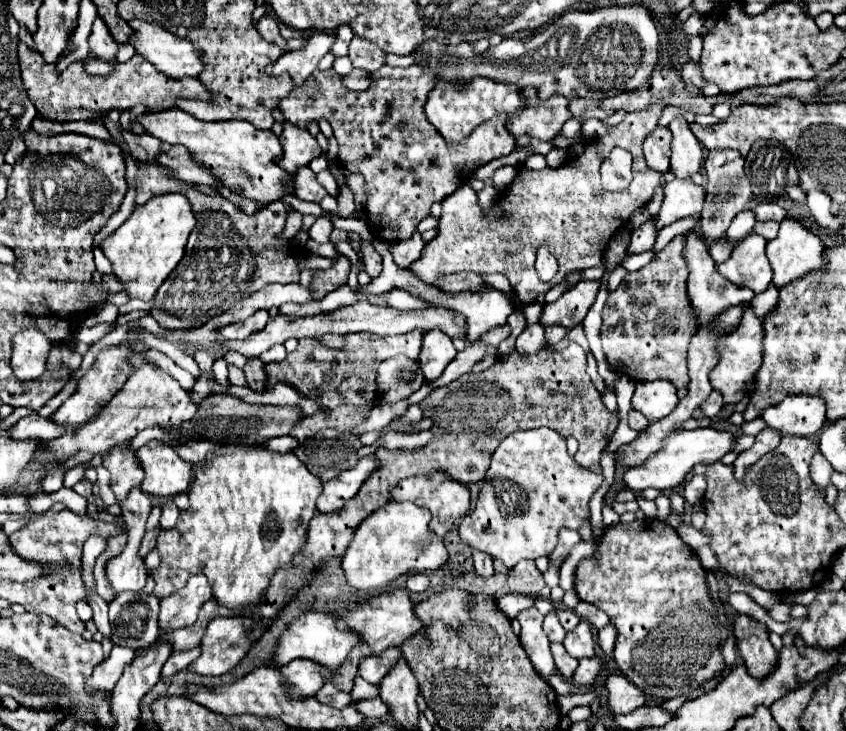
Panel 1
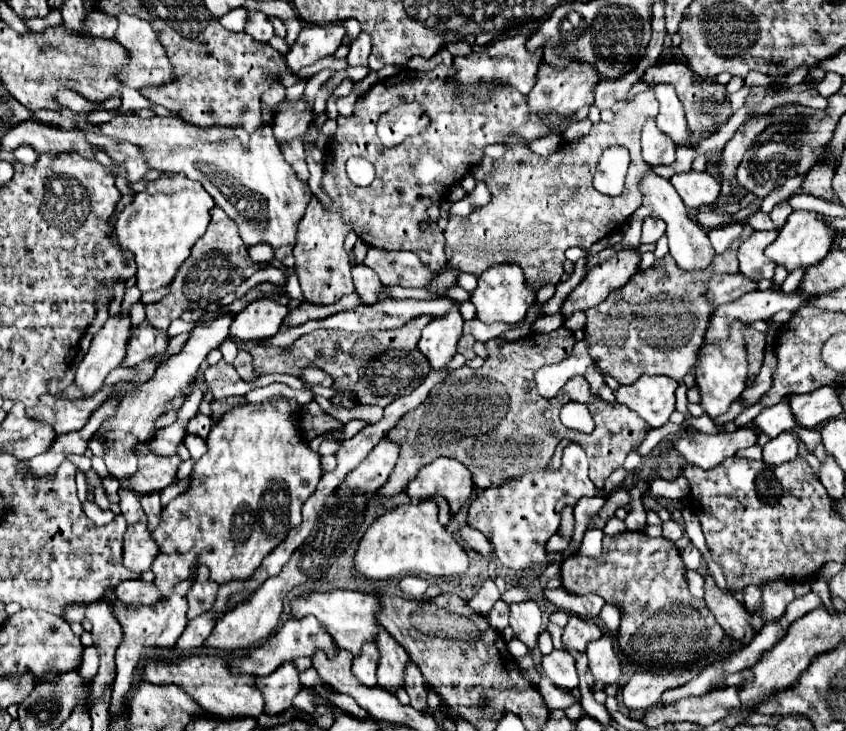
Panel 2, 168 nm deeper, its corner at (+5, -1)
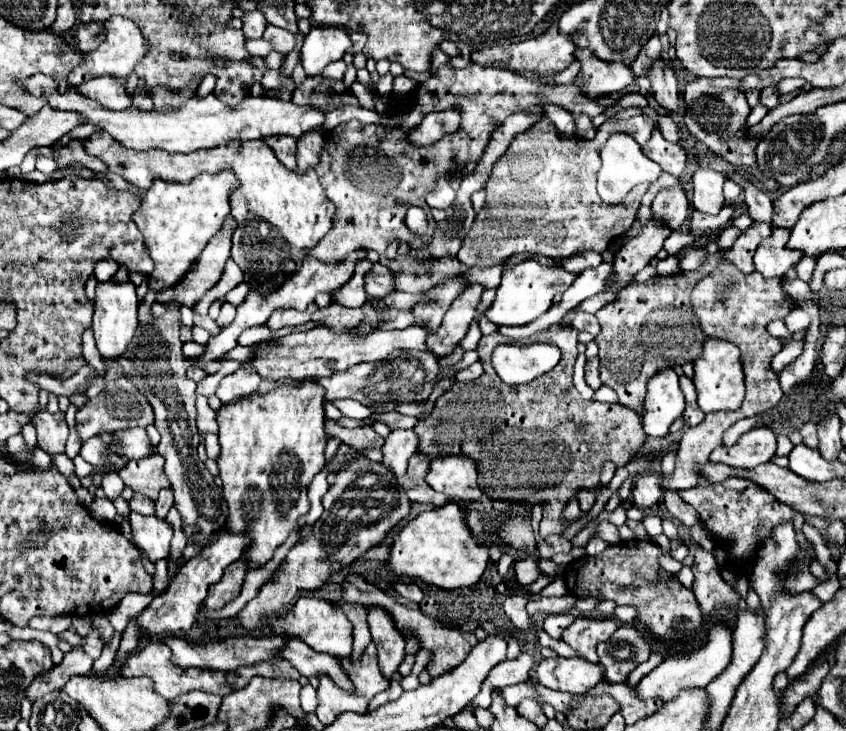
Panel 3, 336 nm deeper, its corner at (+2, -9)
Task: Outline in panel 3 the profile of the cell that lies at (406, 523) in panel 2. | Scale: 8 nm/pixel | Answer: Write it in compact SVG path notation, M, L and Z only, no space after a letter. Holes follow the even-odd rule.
M448 503L434 511L424 511L412 519L396 537L392 545L392 557L388 565L400 577L416 577L426 585L440 589L460 589L472 587L484 575L490 561L490 545L480 537L474 537L468 521L466 509L460 503Z

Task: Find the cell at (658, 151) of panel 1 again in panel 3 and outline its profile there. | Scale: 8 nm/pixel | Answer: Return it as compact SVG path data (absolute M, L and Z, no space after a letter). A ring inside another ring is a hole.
M660 129L652 131L652 137L642 147L642 151L644 151L644 155L648 159L652 159L654 163L658 163L662 167L662 171L666 171L666 173L670 173L674 177L682 175L682 169L686 165L686 151L682 149L682 145L666 141L662 137Z

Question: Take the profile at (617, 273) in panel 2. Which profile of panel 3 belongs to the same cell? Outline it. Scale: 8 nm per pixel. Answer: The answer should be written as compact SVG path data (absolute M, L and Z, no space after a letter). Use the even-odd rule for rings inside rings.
M650 217L648 223L642 227L642 231L632 237L628 243L622 245L614 259L614 269L616 269L616 279L610 287L610 291L618 293L622 285L626 285L634 273L638 273L642 267L646 267L658 251L664 247L664 241L670 235L670 227L664 223L658 223L658 219Z

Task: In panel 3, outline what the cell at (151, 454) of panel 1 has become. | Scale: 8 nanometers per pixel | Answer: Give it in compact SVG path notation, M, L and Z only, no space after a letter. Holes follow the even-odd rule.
M158 453L138 461L128 461L126 469L120 471L120 477L132 491L150 499L156 499L160 489L170 487L170 481L164 475L164 459Z

